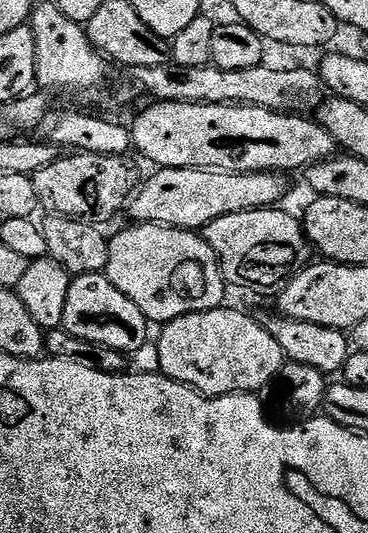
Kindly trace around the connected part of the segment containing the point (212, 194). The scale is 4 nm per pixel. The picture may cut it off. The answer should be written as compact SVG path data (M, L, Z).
M162 167L142 182L127 204L133 223L162 223L200 232L211 221L240 211L273 209L285 195L285 183L272 171L223 171L203 167Z

